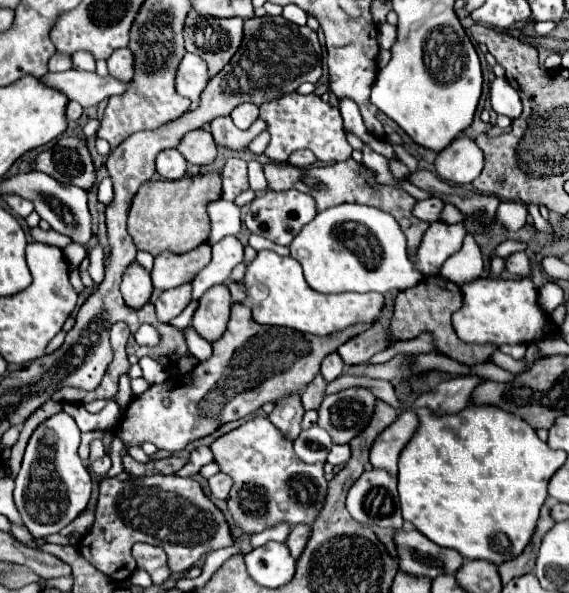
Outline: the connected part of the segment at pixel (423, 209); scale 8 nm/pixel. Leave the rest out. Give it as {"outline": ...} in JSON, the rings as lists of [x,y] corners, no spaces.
{"outline":[[[426,198],[426,200],[418,200],[412,208],[412,214],[424,222],[436,222],[438,214],[442,212],[444,202],[440,198]]]}

